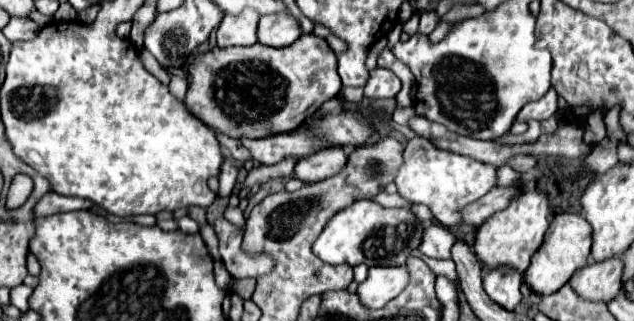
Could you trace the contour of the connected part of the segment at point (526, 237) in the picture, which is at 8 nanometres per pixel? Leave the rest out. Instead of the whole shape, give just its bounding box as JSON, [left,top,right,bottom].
[473,191,551,273]

